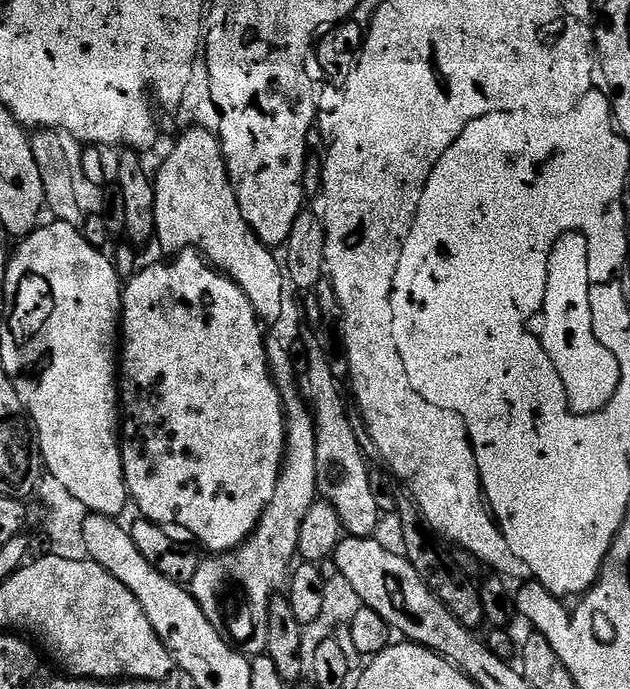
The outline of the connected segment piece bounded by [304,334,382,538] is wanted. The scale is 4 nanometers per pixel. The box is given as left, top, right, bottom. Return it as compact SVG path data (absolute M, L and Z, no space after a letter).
M308 334L304 340L304 348L308 351L308 388L306 384L306 398L310 403L310 409L316 419L316 437L318 438L318 482L316 483L317 493L323 499L338 510L338 518L342 522L345 533L349 536L367 536L369 538L377 535L377 528L382 517L380 504L376 501L376 492L372 489L372 476L368 473L369 461L364 451L358 446L358 438L354 434L352 416L344 405L344 396L340 393L340 384L336 381L336 372L324 353L324 344L316 337L316 334Z

